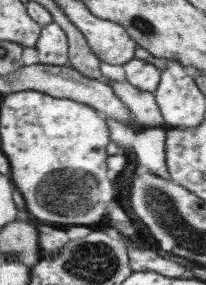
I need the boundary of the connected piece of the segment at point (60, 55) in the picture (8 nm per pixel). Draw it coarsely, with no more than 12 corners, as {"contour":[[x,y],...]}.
{"contour":[[59,23],[43,27],[35,49],[40,64],[71,61],[67,33]]}

